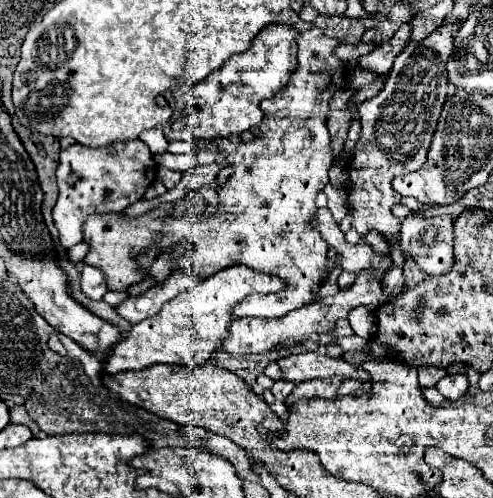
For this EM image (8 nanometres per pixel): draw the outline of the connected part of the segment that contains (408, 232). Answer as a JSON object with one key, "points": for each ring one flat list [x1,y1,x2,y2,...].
{"points":[[410,212,402,220,400,248,406,258,412,258,426,274,440,276,450,272,454,266,454,218,452,216,432,216,426,218,420,212]]}

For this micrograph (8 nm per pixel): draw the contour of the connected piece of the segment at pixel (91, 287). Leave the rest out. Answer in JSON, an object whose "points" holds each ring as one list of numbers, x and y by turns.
{"points":[[86,266,82,270,82,280,80,280,80,288,82,292,92,298,92,300,102,300,102,296,106,294,106,276,92,266]]}

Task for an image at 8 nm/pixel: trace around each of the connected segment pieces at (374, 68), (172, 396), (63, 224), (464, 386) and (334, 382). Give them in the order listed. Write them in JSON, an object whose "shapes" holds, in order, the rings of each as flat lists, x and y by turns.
{"shapes":[[[410,24,400,26,400,30,390,38,388,44,380,44,370,54,360,56,358,68,372,74,388,74,396,54,400,54,400,50,404,50,404,46,408,44,408,38,410,38]],[[158,364,138,372,120,372,118,376,104,374,102,380,108,390,120,394,122,402,182,426,196,426,226,436,244,450,266,446,270,434,280,436,284,430,284,424,270,410,270,406,260,396,256,396,242,378,220,366,204,364,190,368]],[[142,140,112,142,112,146,104,148,86,148,72,144,70,148,62,150,60,164,56,170,60,194,52,216,60,232,60,244,66,250,82,242,82,224,86,216,94,212,122,212,144,196,144,192,156,180,158,164,152,156,154,154]],[[448,374,436,384,436,388,438,388,438,392,440,392,446,400,456,402,456,400,460,400,460,398,464,398,464,396,468,394,470,382,466,374]],[[338,376,328,378,328,380,308,380,308,382,302,382,286,398,286,404,292,406,300,398,334,398,340,382,342,382,342,378,338,378]]]}

